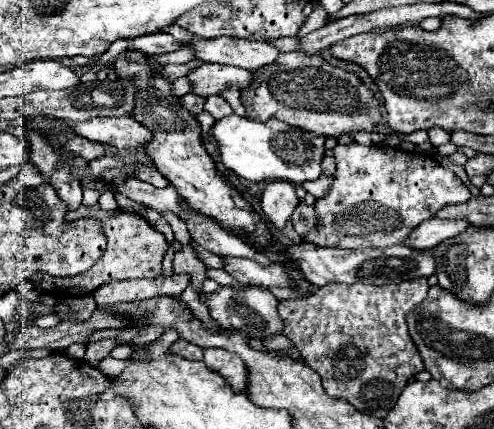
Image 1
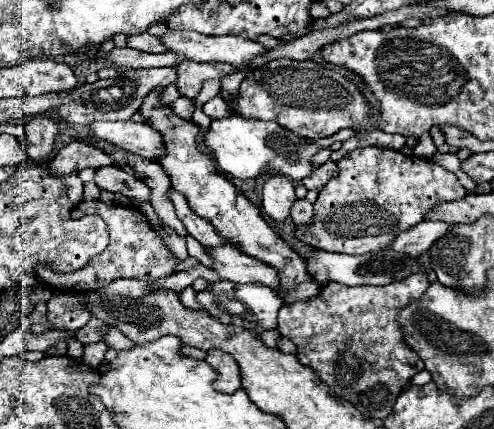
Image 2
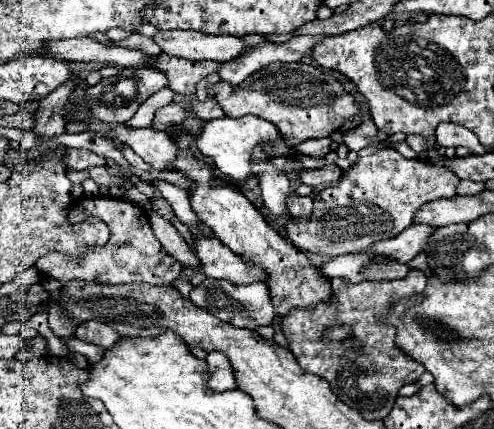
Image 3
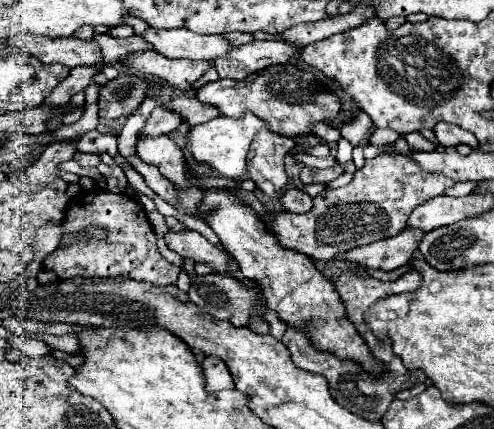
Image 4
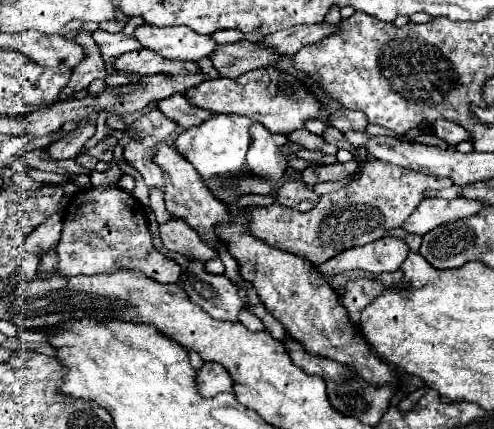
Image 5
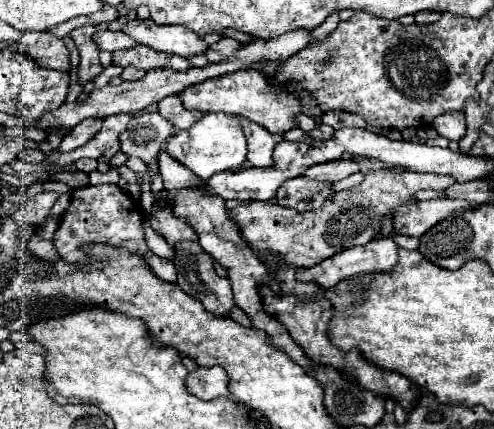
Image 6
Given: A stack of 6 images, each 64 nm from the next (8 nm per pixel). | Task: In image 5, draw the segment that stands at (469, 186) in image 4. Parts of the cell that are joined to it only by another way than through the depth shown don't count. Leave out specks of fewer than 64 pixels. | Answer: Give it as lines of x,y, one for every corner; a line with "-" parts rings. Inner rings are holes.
453,185
450,188
445,188
442,190
429,190
425,193
425,198
444,198
447,200
456,198
460,196
463,186

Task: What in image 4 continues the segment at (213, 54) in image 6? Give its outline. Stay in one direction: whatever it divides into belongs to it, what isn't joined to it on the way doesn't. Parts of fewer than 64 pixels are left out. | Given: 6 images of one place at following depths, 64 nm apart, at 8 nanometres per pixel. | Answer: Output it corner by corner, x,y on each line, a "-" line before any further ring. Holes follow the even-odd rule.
254,40
244,46
234,46
232,52
228,52
228,56
220,56
220,60
216,60
214,66
220,78
244,80
248,74
256,70
288,62
296,52
298,50
294,46
280,40
268,40
268,42

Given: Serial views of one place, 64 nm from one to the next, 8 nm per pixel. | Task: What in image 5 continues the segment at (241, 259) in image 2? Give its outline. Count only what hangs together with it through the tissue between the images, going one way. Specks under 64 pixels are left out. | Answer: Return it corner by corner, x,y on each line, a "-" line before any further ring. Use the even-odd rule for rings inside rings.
170,218
166,224
160,224
158,230
160,230
160,238
168,250
198,258
202,262
216,258
216,252
212,248
208,248
200,240
200,236
190,226
186,226
182,220

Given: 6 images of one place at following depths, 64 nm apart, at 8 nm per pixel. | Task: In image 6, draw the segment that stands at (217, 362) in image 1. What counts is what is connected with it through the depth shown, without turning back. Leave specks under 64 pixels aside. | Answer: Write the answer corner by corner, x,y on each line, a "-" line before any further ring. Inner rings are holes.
198,368
186,376
186,388
192,396
200,400
212,400
220,396
230,396
228,374
224,368

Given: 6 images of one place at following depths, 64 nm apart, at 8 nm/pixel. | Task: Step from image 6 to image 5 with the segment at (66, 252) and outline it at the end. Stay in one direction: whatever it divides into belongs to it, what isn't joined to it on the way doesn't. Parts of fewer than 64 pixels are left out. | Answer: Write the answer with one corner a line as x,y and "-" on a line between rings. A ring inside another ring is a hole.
116,186
86,188
76,192
76,196
70,198
70,204
64,210
64,226
60,242
56,246
56,252
60,256
58,270
64,276
92,276
110,274
124,266
140,270
162,284
178,282
180,266
156,252
146,216
138,210
144,210
144,206
132,194

